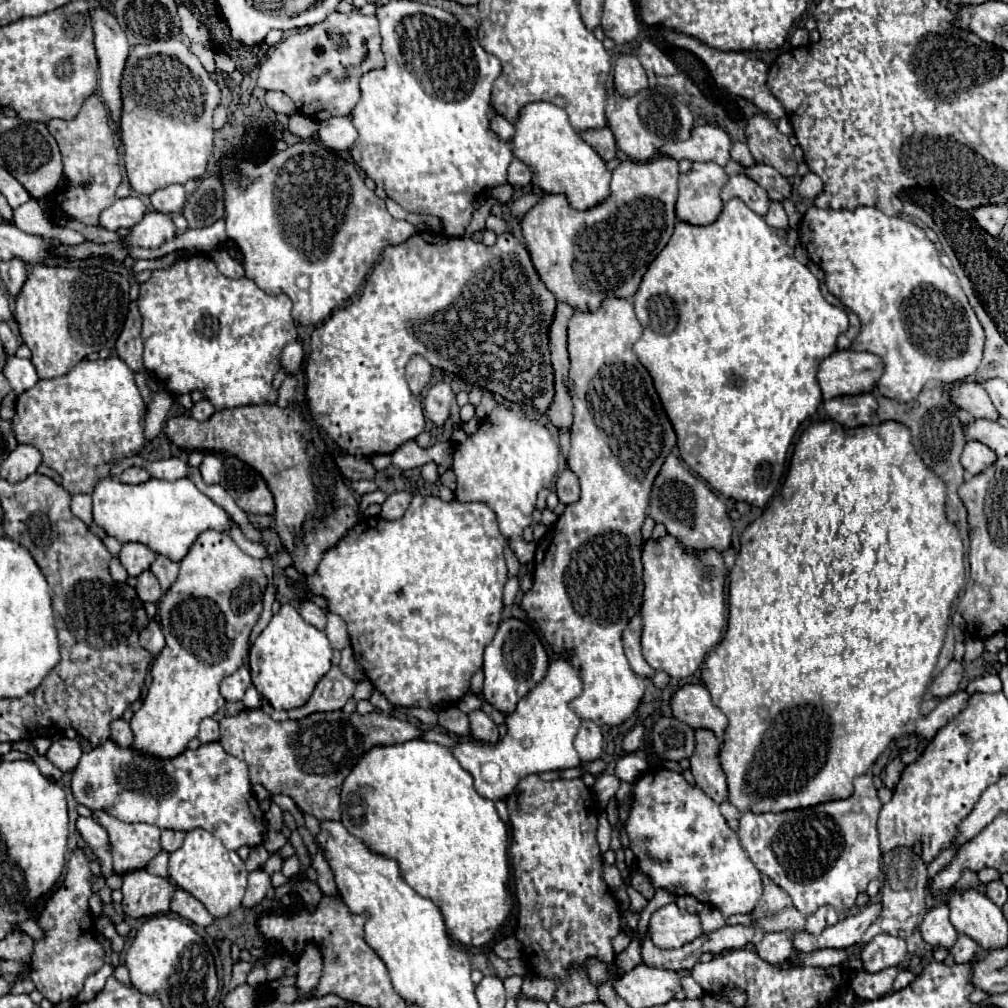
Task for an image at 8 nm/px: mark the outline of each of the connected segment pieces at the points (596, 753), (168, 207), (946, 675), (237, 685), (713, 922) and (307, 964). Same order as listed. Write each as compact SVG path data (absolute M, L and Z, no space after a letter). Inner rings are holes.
M582 721L582 727L574 741L574 749L578 751L580 761L584 763L596 761L602 755L602 745L604 737L600 733L600 725L596 725L594 721Z
M170 185L164 189L158 189L150 195L150 203L156 211L172 215L172 213L180 213L184 203L186 203L186 193L182 185Z
M950 661L950 663L946 665L946 669L932 681L930 693L932 693L934 697L940 697L940 699L952 695L952 693L958 689L960 681L962 681L962 673L964 673L962 665L960 665L958 661Z
M240 667L240 671L236 671L236 675L230 675L228 679L222 681L220 693L226 701L240 701L250 685L252 685L250 671L246 667Z
M704 905L704 909L700 911L700 919L702 919L702 927L706 933L716 931L726 925L726 919L722 917L722 913L712 905Z
M308 945L306 949L304 949L304 955L298 959L298 973L296 973L296 991L298 991L298 999L294 1001L294 1003L298 1003L298 1001L304 1001L306 997L310 997L310 993L314 991L314 987L316 987L316 983L318 983L318 979L320 979L320 971L322 971L322 959L320 959L320 951L318 951L318 947L316 945Z

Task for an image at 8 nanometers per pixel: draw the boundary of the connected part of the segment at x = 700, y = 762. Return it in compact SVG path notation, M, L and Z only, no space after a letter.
M696 729L696 751L690 757L690 771L696 779L696 785L716 803L722 803L728 799L728 787L718 753L720 743L716 735L708 729Z

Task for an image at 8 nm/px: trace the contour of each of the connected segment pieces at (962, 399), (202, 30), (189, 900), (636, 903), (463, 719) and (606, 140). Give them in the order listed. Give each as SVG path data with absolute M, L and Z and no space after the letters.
M974 383L962 385L958 391L954 391L954 401L962 409L972 413L976 419L990 419L990 421L998 419L998 411L992 399L980 385L974 385Z
M178 5L178 15L182 19L182 33L184 33L184 37L188 41L208 45L208 31L206 31L206 27L190 13L190 9L186 5Z
M174 885L174 897L170 901L170 909L200 927L208 927L214 921L214 917L206 911L206 907L196 897L192 897L190 893L186 893L176 885Z
M630 876L625 879L625 884L630 899L630 905L628 910L633 913L641 913L648 904L648 900L646 900L639 892L637 892L631 886Z
M446 707L442 711L438 711L438 719L440 719L440 725L450 731L450 733L456 733L456 735L470 735L470 721L468 721L468 715L462 713L458 707Z
M608 127L604 129L588 129L584 133L580 133L580 137L604 159L604 161L610 161L616 157L616 141L614 141L614 135Z

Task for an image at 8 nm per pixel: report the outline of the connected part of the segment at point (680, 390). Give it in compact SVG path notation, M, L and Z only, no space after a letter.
M730 199L728 203L724 203L720 217L706 227L704 225L696 227L690 223L678 221L672 239L658 253L658 257L650 263L646 275L642 277L642 283L636 291L636 295L632 297L636 317L638 317L640 325L644 327L642 339L634 345L634 353L654 379L654 387L656 387L660 401L668 413L668 419L672 421L672 427L676 431L680 457L686 461L686 465L692 471L696 471L702 479L706 479L712 485L712 489L716 489L724 497L730 497L736 501L746 501L746 503L756 505L756 507L764 507L772 499L772 495L776 493L780 479L782 479L782 471L784 471L786 451L792 443L792 435L796 433L798 425L804 419L808 419L810 415L816 413L816 409L822 401L822 391L816 385L818 365L824 357L828 357L830 353L836 351L836 337L848 329L846 311L830 305L822 297L818 279L792 253L794 253L794 249L788 245L786 229L768 227L764 217L750 211L740 199Z

